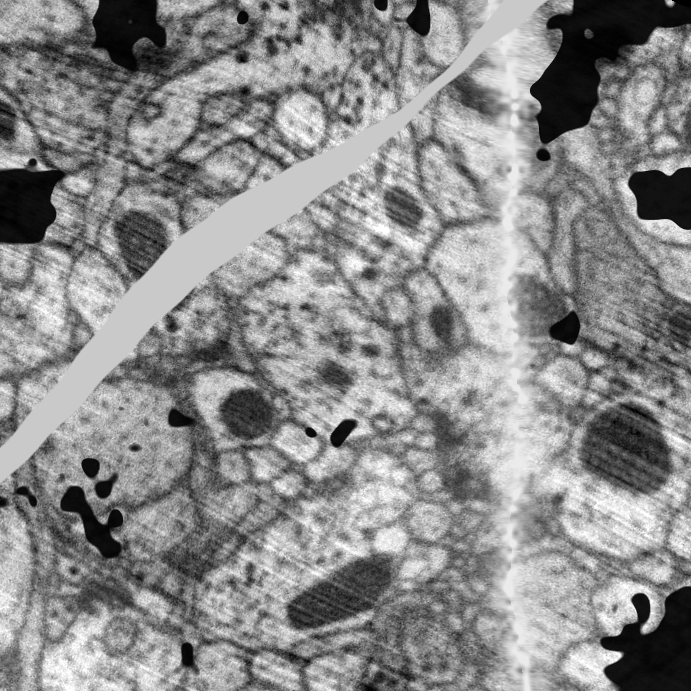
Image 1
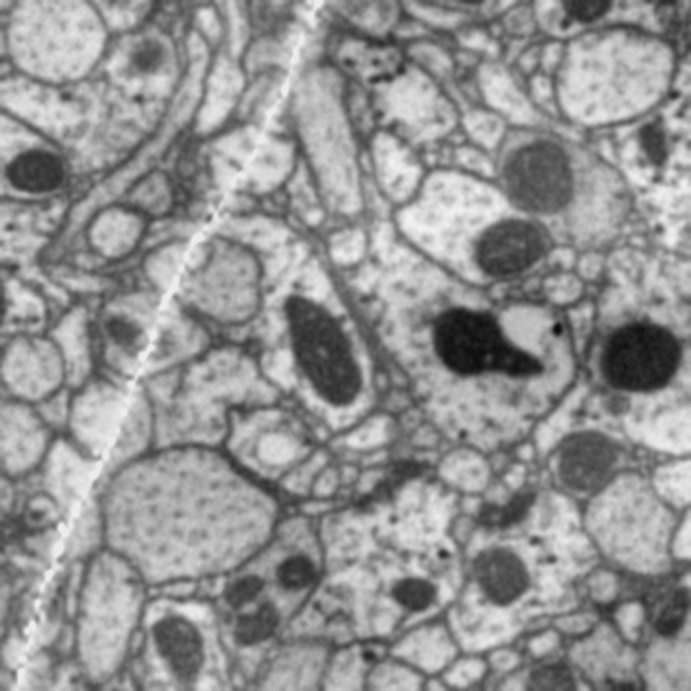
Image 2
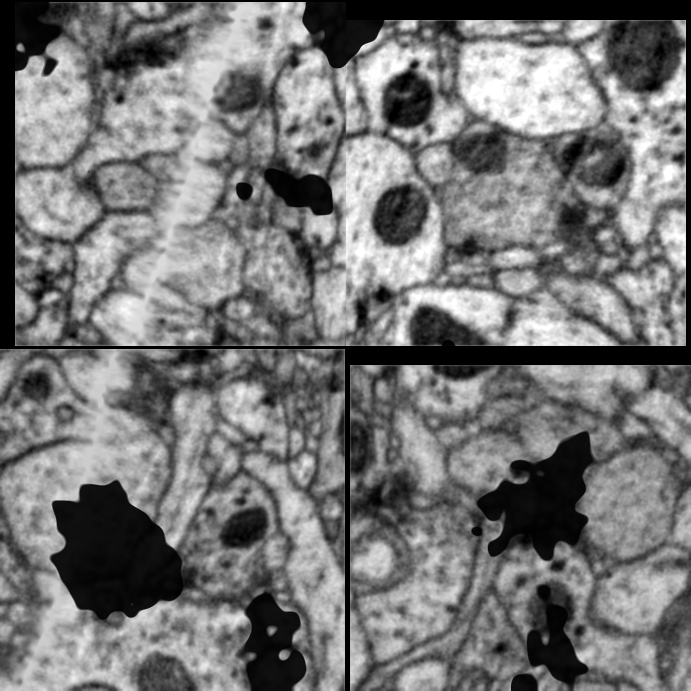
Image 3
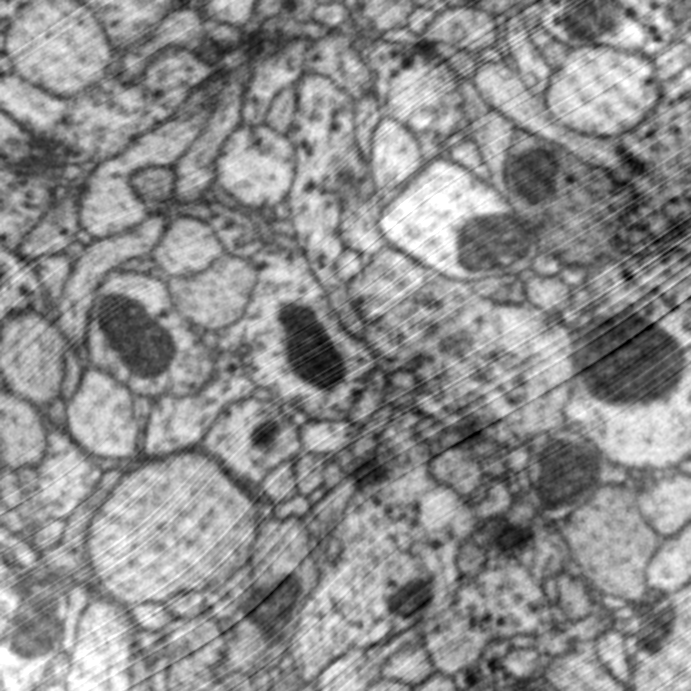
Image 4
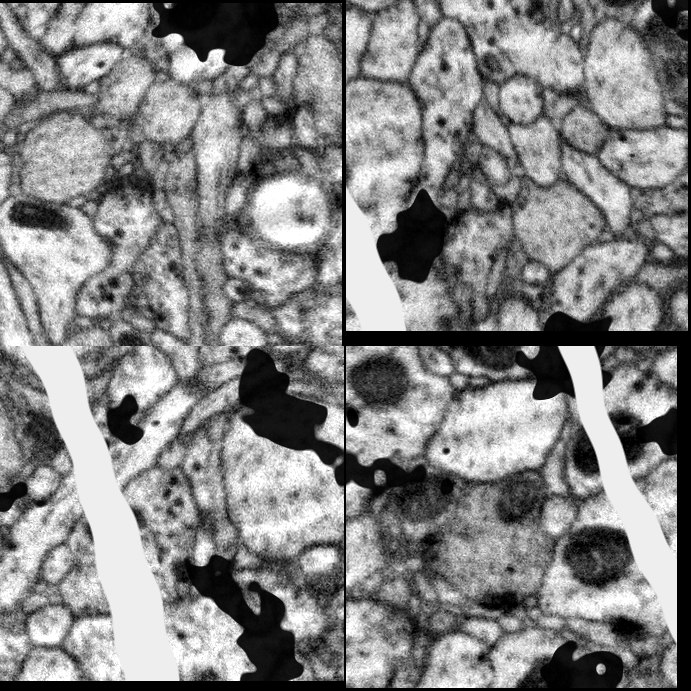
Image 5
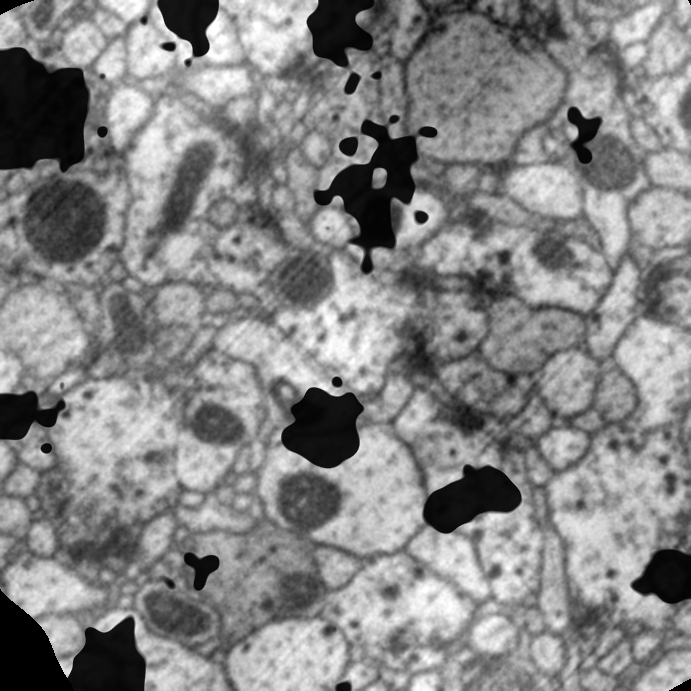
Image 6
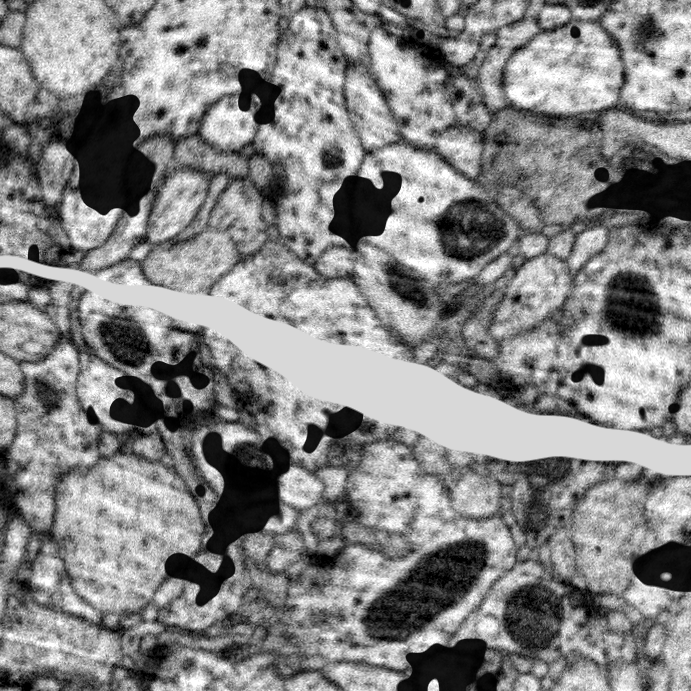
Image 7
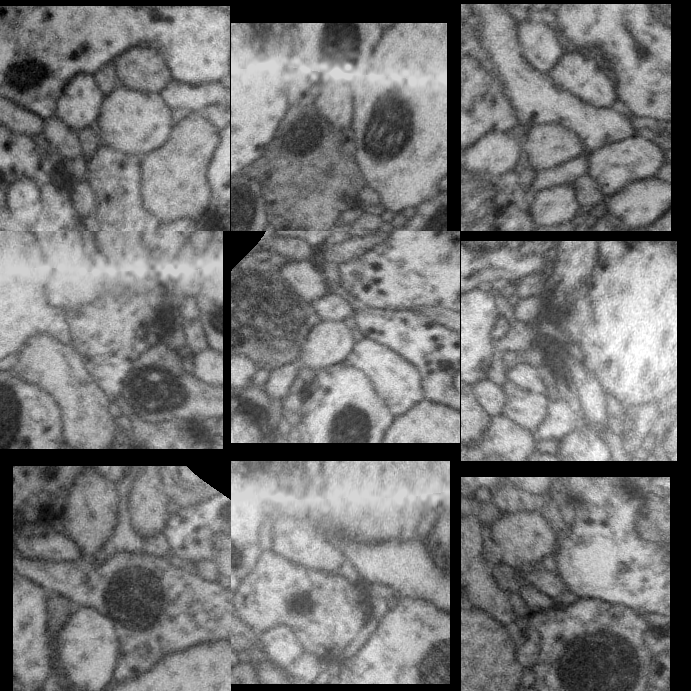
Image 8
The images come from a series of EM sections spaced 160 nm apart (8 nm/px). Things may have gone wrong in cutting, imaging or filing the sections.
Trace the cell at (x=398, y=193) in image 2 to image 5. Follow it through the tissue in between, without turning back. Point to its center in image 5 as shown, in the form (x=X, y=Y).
(x=394, y=45)

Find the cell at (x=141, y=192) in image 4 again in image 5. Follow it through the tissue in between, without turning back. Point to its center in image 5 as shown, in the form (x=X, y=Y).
(x=584, y=130)

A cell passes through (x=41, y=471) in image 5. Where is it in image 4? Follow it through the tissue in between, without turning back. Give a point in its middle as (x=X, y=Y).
(x=318, y=436)

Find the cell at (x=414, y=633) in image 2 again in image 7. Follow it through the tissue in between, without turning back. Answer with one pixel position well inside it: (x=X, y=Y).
(x=365, y=684)

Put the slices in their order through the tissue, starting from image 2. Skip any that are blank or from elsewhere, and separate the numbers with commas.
2, 4, 1, 7, 6, 8, 3, 5

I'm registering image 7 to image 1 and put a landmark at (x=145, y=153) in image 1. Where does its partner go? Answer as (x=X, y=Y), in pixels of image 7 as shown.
(x=95, y=247)

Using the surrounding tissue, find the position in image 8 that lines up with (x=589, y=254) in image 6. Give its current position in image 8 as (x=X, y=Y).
(x=39, y=599)

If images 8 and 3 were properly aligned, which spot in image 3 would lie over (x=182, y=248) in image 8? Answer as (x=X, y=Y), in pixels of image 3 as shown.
(x=269, y=340)

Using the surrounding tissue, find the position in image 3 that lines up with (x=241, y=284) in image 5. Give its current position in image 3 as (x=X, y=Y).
(x=421, y=626)

